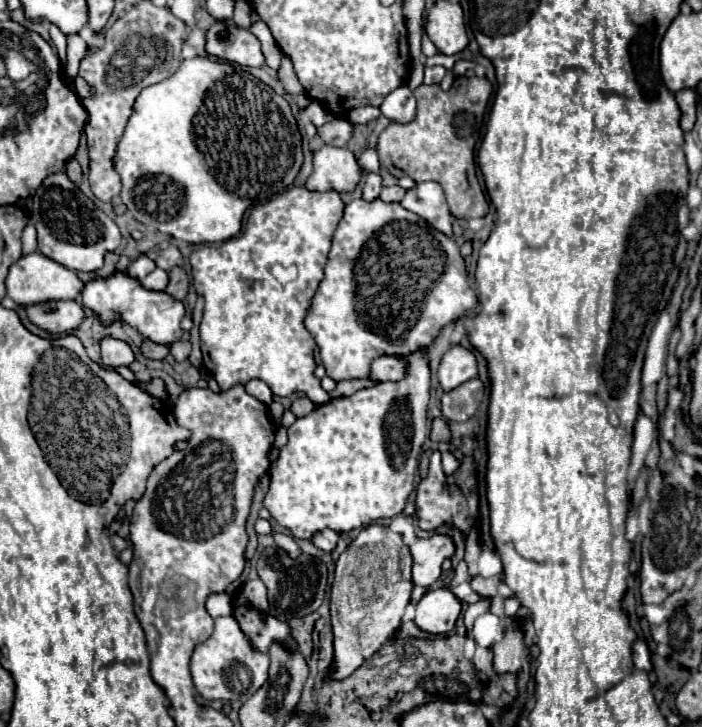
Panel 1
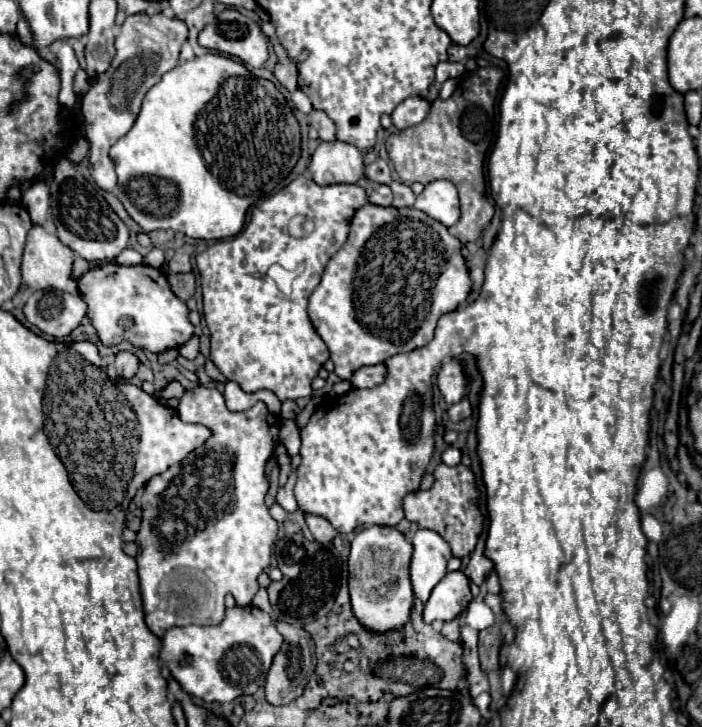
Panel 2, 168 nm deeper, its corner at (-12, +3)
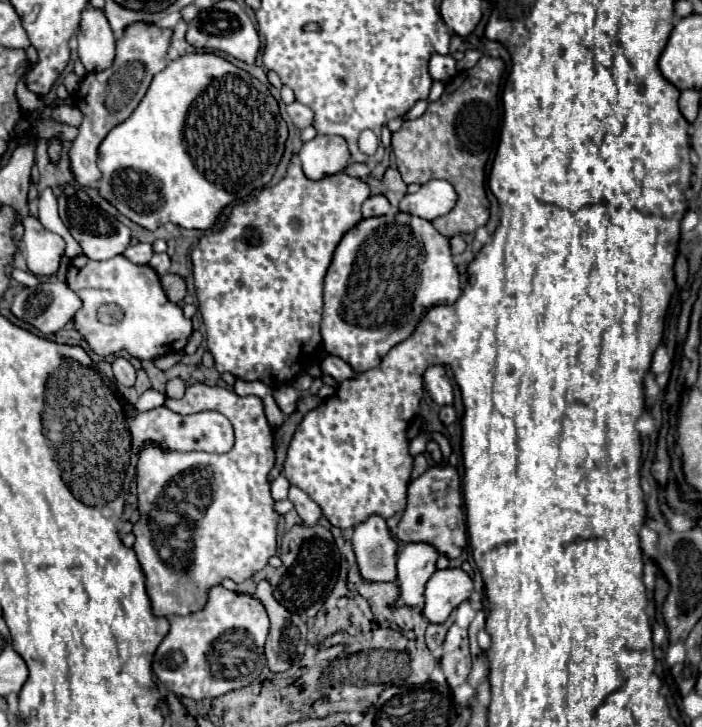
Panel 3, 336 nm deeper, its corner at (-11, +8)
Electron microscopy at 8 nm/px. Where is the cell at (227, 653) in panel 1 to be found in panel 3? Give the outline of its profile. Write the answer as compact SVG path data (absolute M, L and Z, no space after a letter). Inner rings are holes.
M213 585L203 609L169 617L171 629L153 655L155 677L173 693L189 699L209 699L247 687L263 669L263 645L269 633L269 617L263 603L251 595Z

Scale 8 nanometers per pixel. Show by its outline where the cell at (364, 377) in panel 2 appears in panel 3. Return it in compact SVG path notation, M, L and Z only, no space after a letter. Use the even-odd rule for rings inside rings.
M335 355L323 357L321 363L319 363L319 367L321 367L321 371L323 371L325 375L331 375L337 383L345 381L347 377L355 377L355 371L353 371L343 359L339 359L339 357L335 357Z

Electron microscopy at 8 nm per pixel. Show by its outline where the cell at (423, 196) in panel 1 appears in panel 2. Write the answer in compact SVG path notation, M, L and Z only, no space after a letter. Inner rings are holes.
M434 180L426 184L424 192L416 196L414 208L426 212L430 218L436 218L448 228L460 220L458 192L456 186L448 180Z

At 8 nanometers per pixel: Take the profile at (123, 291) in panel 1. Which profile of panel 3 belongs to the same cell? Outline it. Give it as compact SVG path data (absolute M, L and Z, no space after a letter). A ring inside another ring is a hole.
M77 255L67 269L67 285L83 301L81 309L73 315L73 323L93 353L107 357L127 351L139 361L153 361L169 353L179 353L187 345L193 331L191 319L183 315L179 305L171 305L171 301L163 297L159 275L149 265L135 265L123 255L109 261L91 261L85 255ZM99 305L117 305L123 311L121 321L113 325L101 323L97 319Z

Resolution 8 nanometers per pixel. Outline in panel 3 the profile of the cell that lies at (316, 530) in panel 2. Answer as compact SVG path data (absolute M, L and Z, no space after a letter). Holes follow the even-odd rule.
M299 487L289 489L289 501L295 505L299 517L303 521L307 521L307 525L315 525L319 521L319 517L323 515L319 505L313 499L309 499L309 495L305 491L301 491Z

